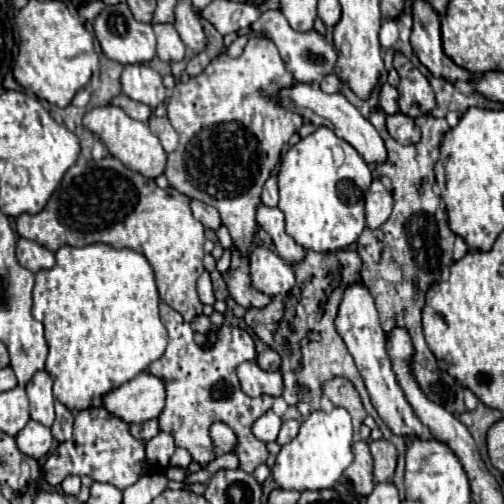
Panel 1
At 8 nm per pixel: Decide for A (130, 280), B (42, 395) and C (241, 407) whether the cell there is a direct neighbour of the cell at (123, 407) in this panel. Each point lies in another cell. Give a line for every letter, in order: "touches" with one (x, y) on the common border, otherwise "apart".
A: touches (119, 385)
B: apart
C: touches (164, 390)

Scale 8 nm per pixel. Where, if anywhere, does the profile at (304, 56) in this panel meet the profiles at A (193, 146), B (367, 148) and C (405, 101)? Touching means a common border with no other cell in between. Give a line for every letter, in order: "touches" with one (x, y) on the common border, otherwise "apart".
A: touches (281, 57)
B: touches (307, 82)
C: apart

